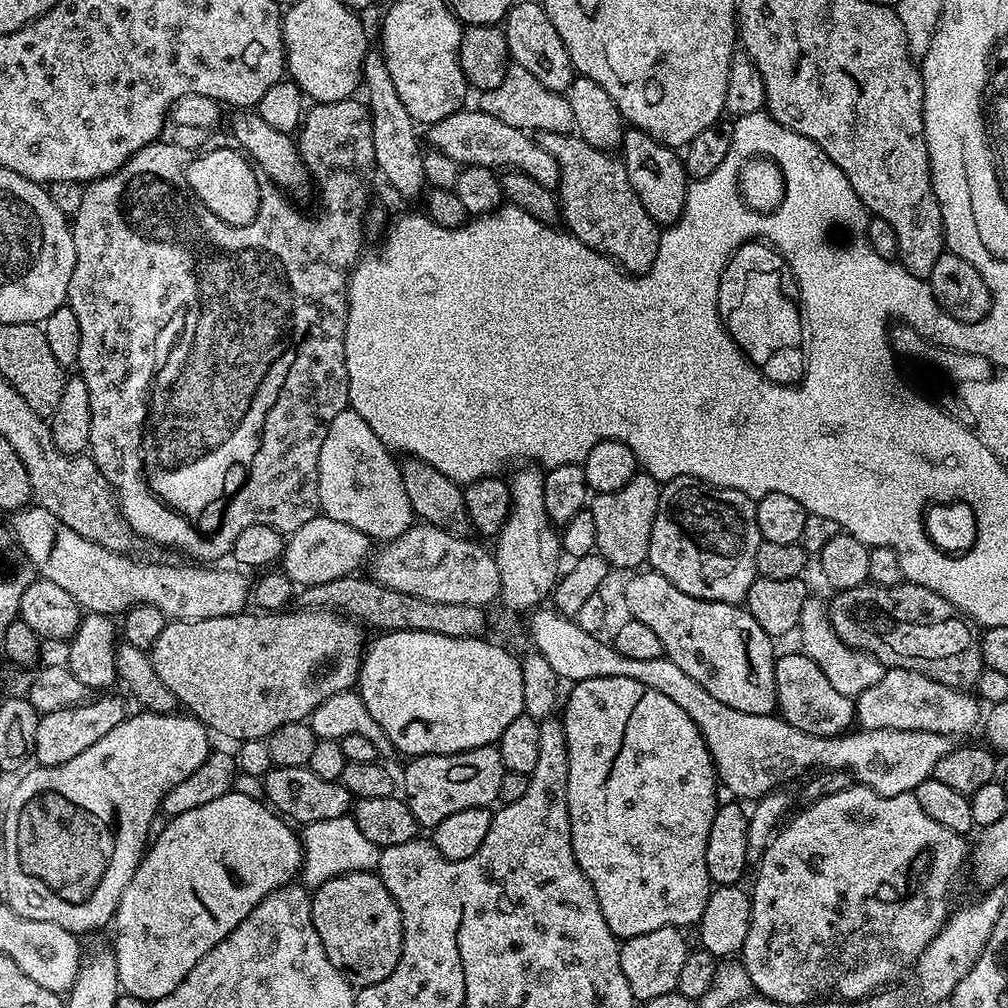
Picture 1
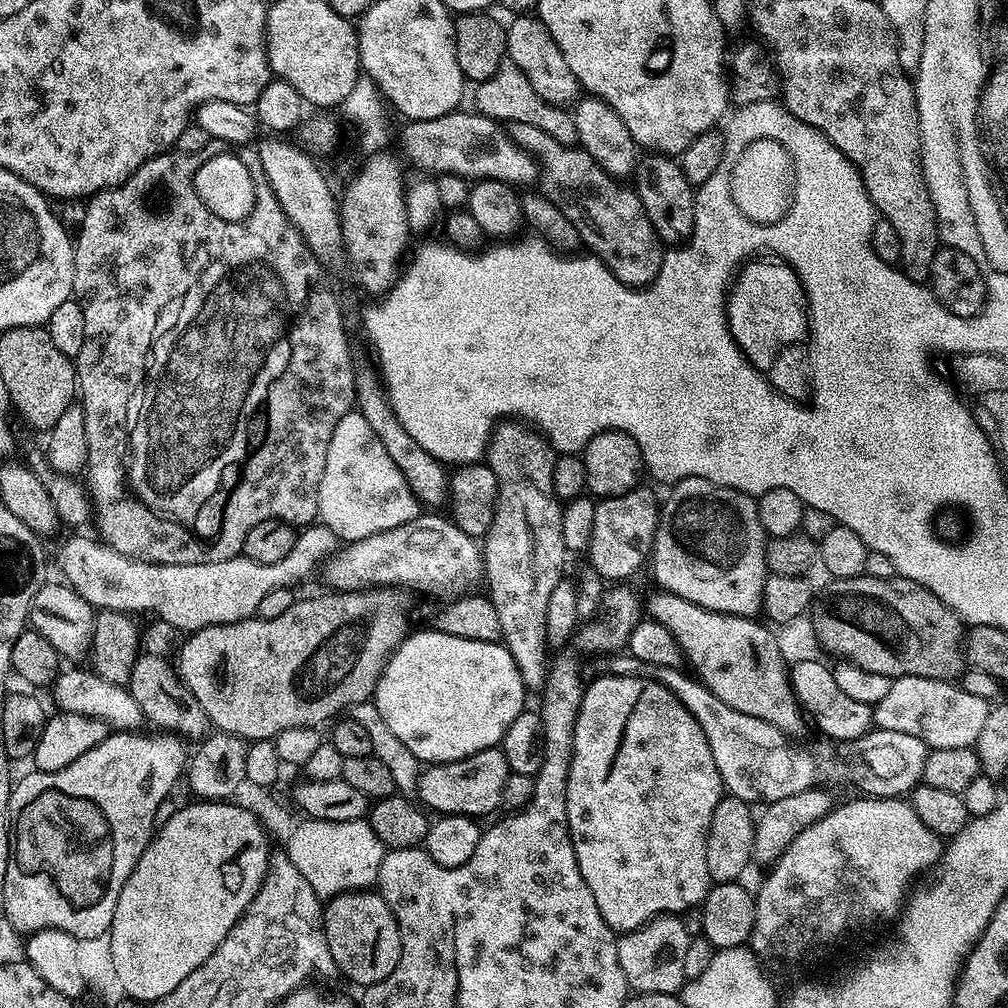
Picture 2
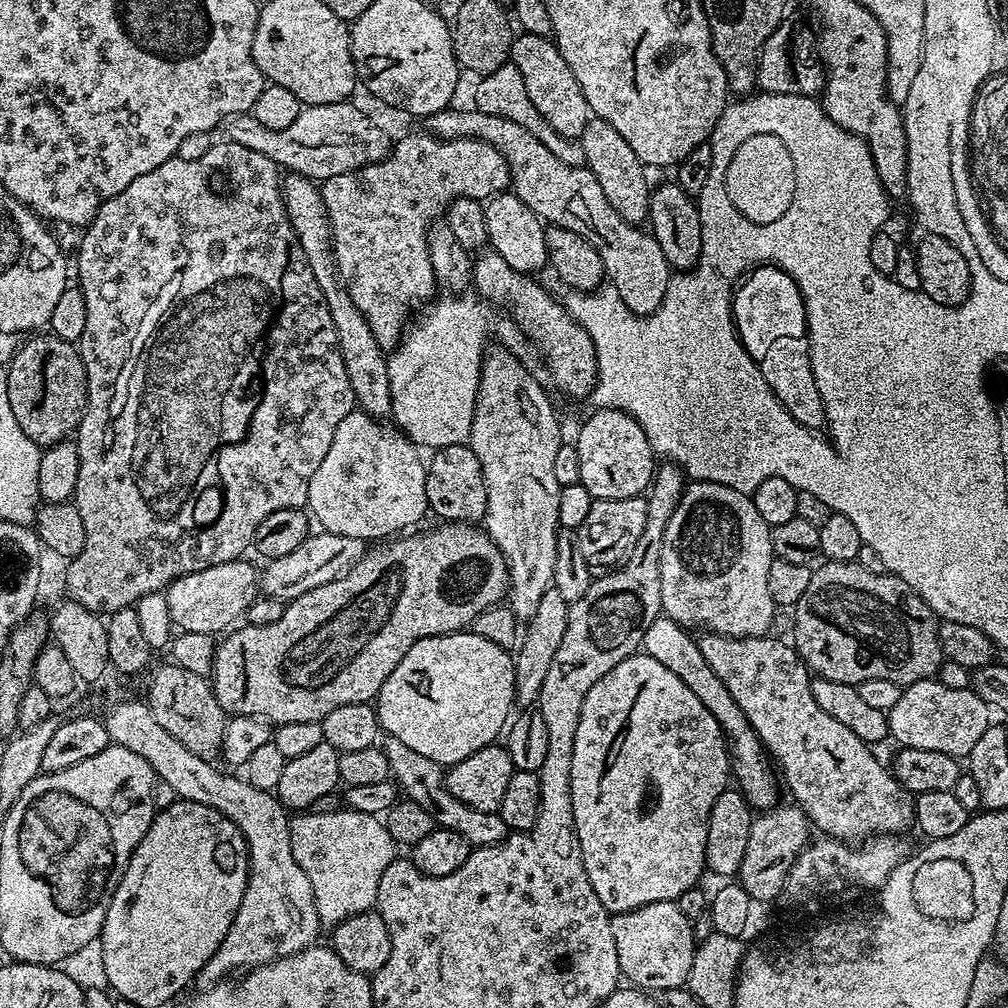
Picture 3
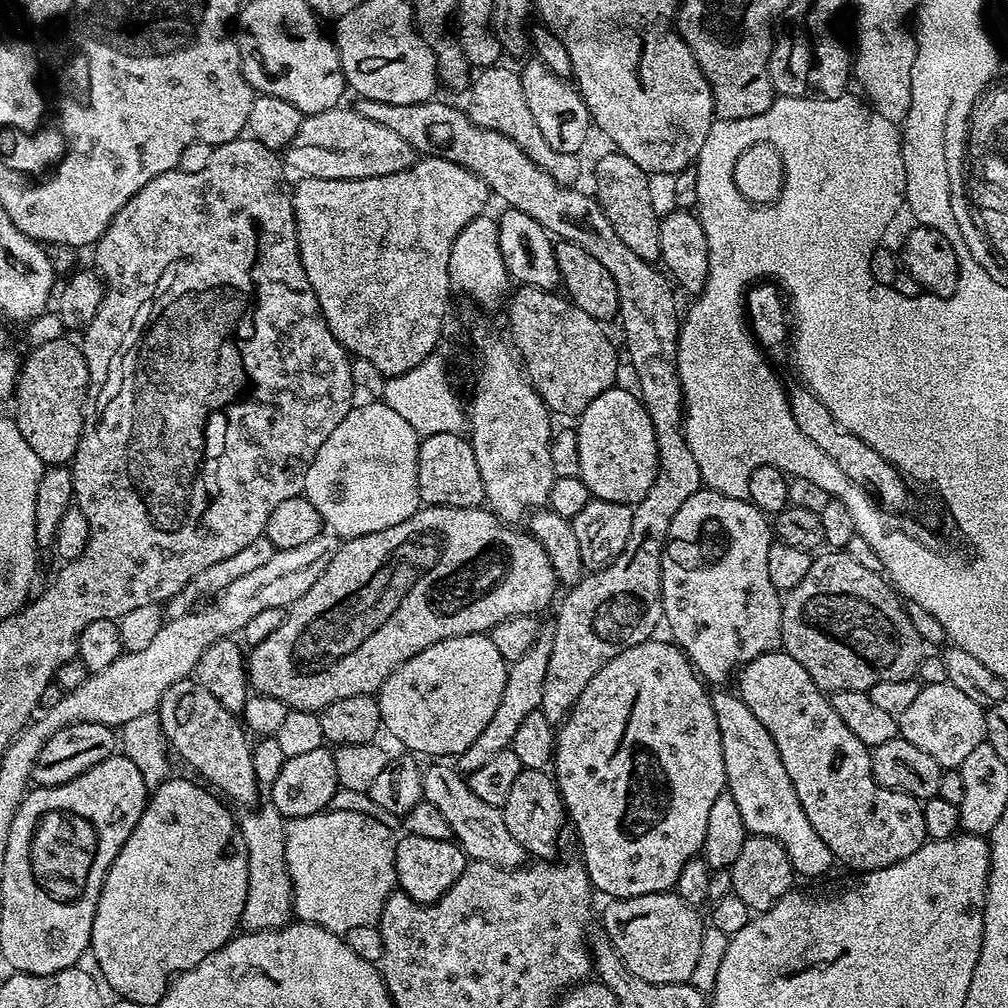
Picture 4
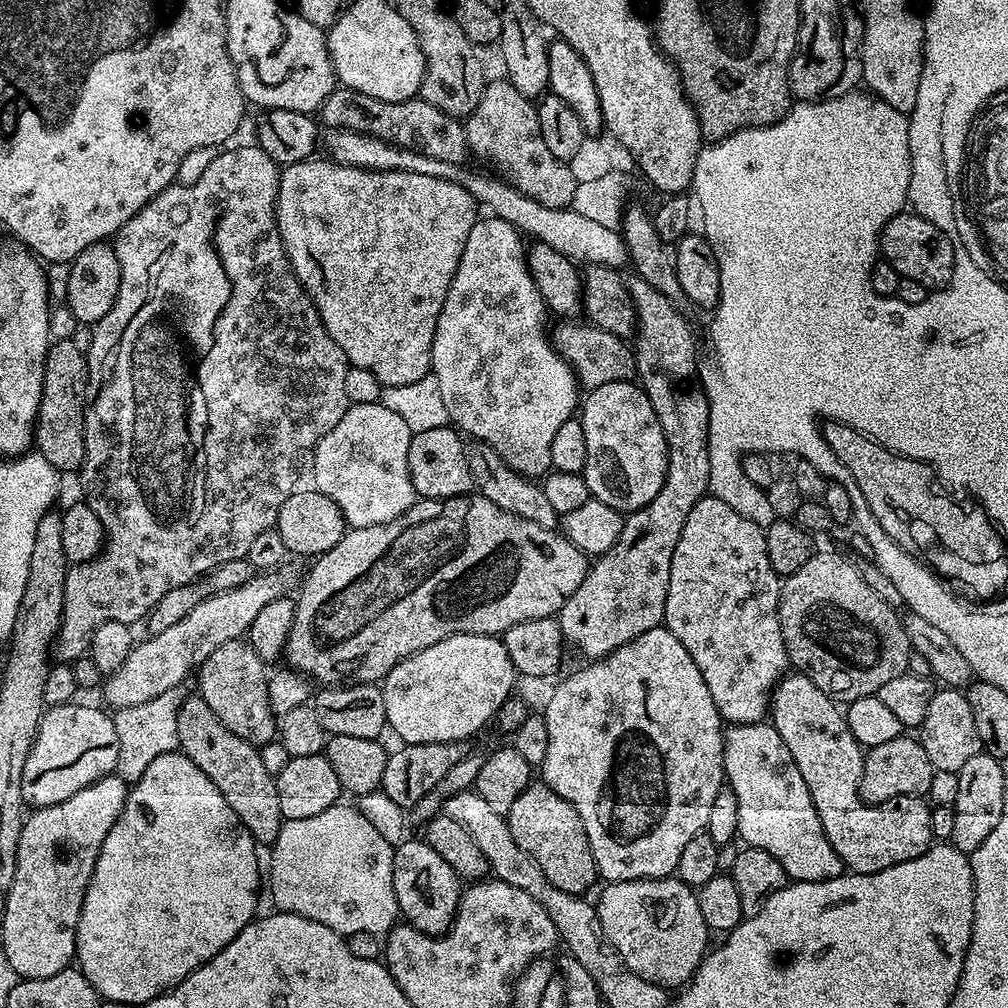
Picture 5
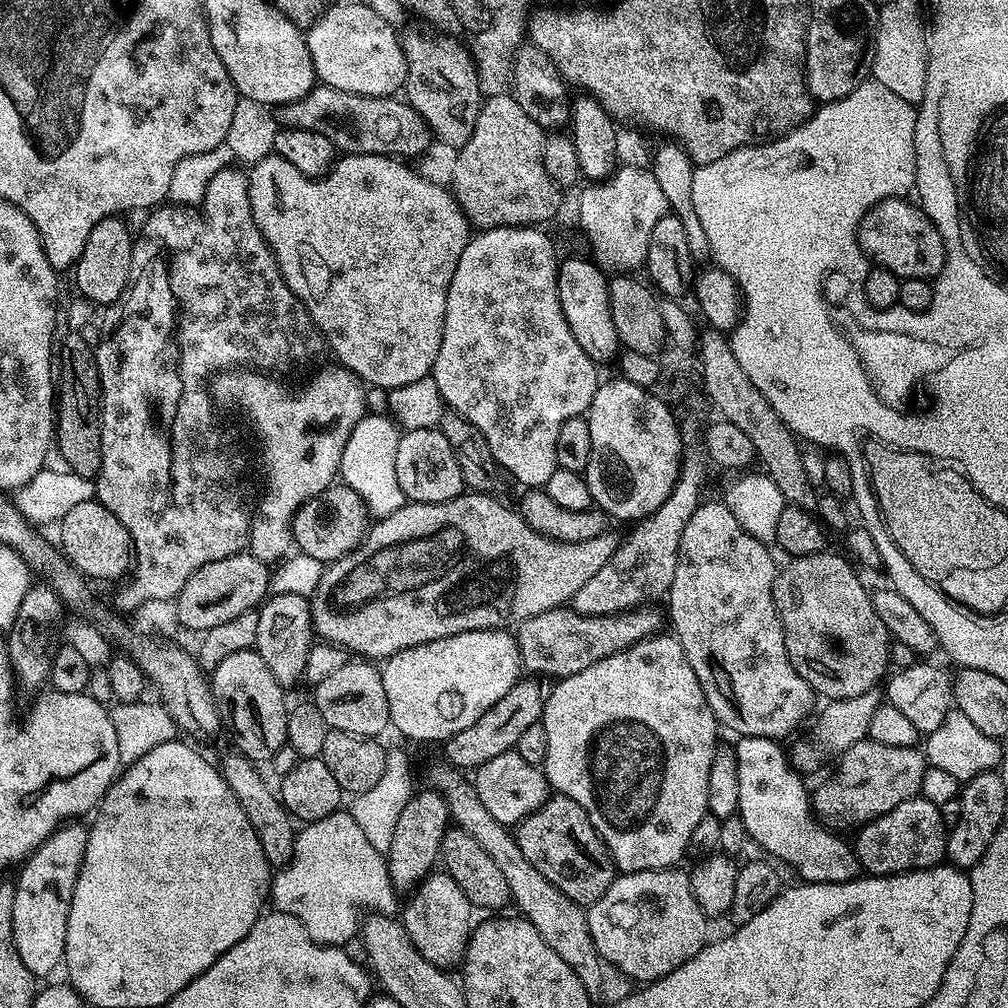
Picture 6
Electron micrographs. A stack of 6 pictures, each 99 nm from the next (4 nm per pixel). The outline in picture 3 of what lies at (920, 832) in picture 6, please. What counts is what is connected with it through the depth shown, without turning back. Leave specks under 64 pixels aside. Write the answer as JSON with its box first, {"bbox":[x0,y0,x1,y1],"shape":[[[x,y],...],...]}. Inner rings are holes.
{"bbox":[698,634,916,842],"shape":[[[704,634],[699,637],[698,643],[702,658],[706,658],[706,662],[710,662],[710,670],[722,678],[722,686],[730,690],[734,702],[738,702],[742,714],[746,714],[750,726],[763,741],[767,755],[778,765],[783,783],[785,780],[792,791],[791,799],[808,816],[816,832],[818,830],[834,840],[867,842],[877,836],[907,833],[907,828],[911,829],[914,824],[916,801],[913,793],[906,791],[885,765],[884,768],[880,765],[879,758],[872,753],[875,751],[862,738],[858,738],[854,730],[842,726],[838,718],[830,718],[830,714],[814,702],[810,669],[801,660],[800,653],[791,643],[783,644],[772,639],[771,635],[734,638]]]}

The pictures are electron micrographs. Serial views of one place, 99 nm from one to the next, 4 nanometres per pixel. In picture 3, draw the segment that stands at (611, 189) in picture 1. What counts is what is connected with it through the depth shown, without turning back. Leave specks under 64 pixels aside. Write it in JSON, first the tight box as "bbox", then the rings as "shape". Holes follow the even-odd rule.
{"bbox":[427,107,670,316],"shape":[[[456,107],[443,108],[438,114],[427,117],[427,131],[441,140],[457,140],[459,136],[471,136],[474,140],[481,140],[497,148],[512,175],[511,191],[515,192],[518,198],[522,198],[522,202],[526,202],[530,210],[534,210],[536,217],[544,221],[545,225],[557,224],[566,230],[574,230],[574,234],[582,234],[582,238],[586,238],[586,242],[590,242],[590,246],[598,250],[598,258],[602,258],[604,275],[610,281],[611,288],[618,290],[618,298],[622,298],[624,305],[635,316],[650,316],[658,311],[666,298],[670,275],[666,254],[662,254],[662,246],[658,246],[651,231],[626,222],[626,218],[622,218],[622,214],[618,214],[618,210],[610,206],[602,186],[598,186],[598,178],[594,178],[592,171],[587,166],[571,168],[566,166],[566,162],[558,162],[558,158],[550,154],[550,150],[546,150],[546,146],[542,146],[542,142],[538,142],[538,138],[534,138],[534,134],[530,134],[526,126],[518,126],[518,122],[510,118],[475,110],[467,112],[464,108]]]}

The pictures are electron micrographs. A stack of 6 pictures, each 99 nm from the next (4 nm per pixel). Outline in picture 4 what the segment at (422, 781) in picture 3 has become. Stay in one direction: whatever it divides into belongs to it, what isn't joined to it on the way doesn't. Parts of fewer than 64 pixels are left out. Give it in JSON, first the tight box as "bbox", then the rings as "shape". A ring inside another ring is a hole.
{"bbox":[423,762,526,868],"shape":[[[432,762],[429,764],[432,765],[429,768],[427,765],[423,769],[423,799],[430,801],[434,806],[438,806],[439,812],[442,813],[442,818],[446,818],[446,822],[450,826],[452,836],[463,852],[468,855],[469,861],[481,860],[482,862],[490,862],[499,868],[521,867],[525,863],[526,853],[522,842],[517,842],[514,839],[514,834],[510,834],[510,829],[506,827],[506,818],[504,817],[503,811],[495,804],[482,802],[482,798],[478,798],[478,794],[474,794],[474,790],[470,790],[467,779],[451,763]]]}

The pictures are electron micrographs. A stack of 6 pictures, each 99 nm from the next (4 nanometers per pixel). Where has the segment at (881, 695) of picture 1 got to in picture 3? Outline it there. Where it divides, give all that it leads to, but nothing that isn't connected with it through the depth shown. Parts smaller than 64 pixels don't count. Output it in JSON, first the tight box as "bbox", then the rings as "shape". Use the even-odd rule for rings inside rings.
{"bbox":[887,678,994,758],"shape":[[[937,678],[907,685],[887,714],[891,739],[896,739],[900,748],[938,750],[938,754],[957,758],[966,758],[978,738],[982,738],[983,732],[994,722],[993,709],[978,698],[971,687],[952,690]]]}

